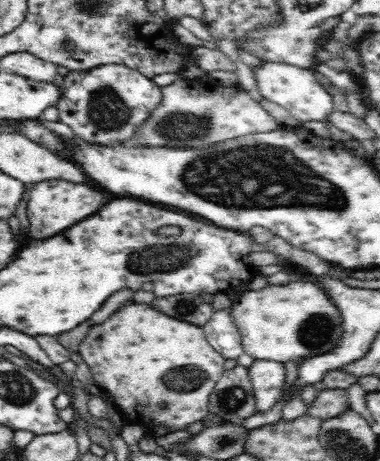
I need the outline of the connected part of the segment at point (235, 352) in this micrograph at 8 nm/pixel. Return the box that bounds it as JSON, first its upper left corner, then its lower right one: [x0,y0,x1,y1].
[202,309,244,358]

